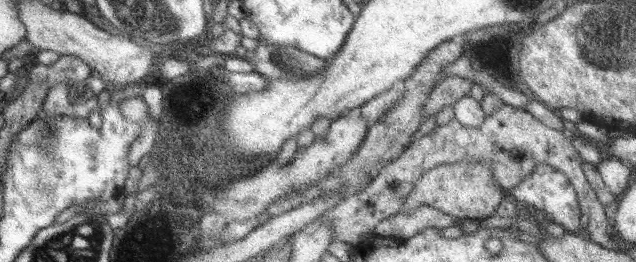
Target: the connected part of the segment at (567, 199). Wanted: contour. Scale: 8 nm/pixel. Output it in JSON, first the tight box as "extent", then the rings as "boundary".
{"extent":[508,165,588,239],"boundary":[[[536,165],[536,169],[530,173],[528,179],[524,179],[520,185],[512,187],[512,191],[508,191],[508,199],[514,201],[516,205],[528,205],[528,207],[536,207],[538,211],[544,211],[546,217],[550,221],[554,221],[556,225],[560,225],[566,233],[574,233],[578,237],[588,239],[588,233],[582,229],[580,225],[580,211],[578,211],[578,203],[576,203],[576,193],[572,189],[572,185],[568,183],[568,179],[556,171],[550,169],[546,165]]]}

